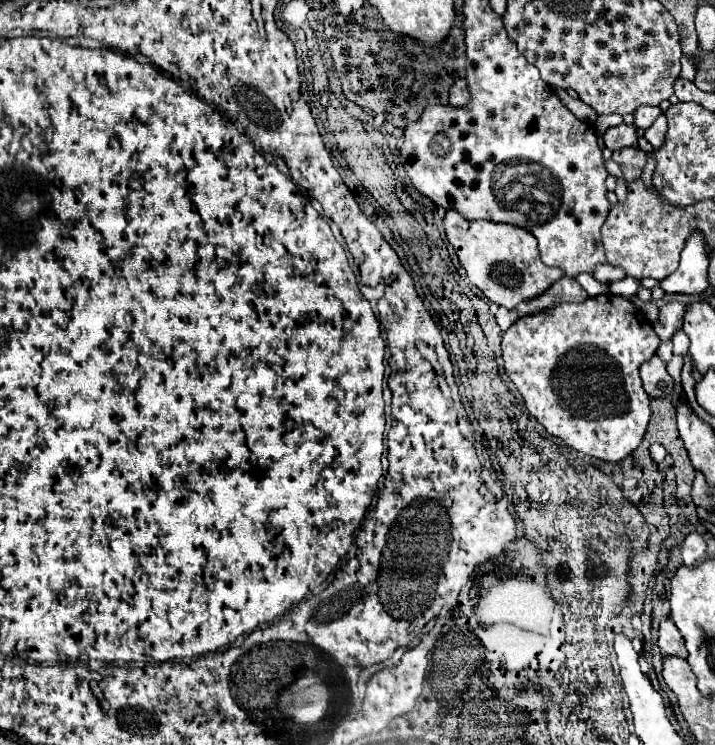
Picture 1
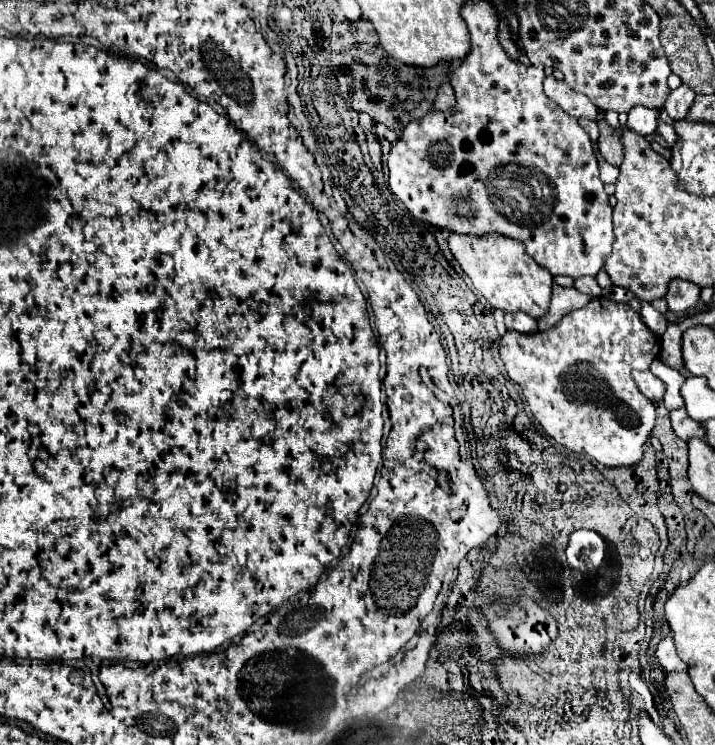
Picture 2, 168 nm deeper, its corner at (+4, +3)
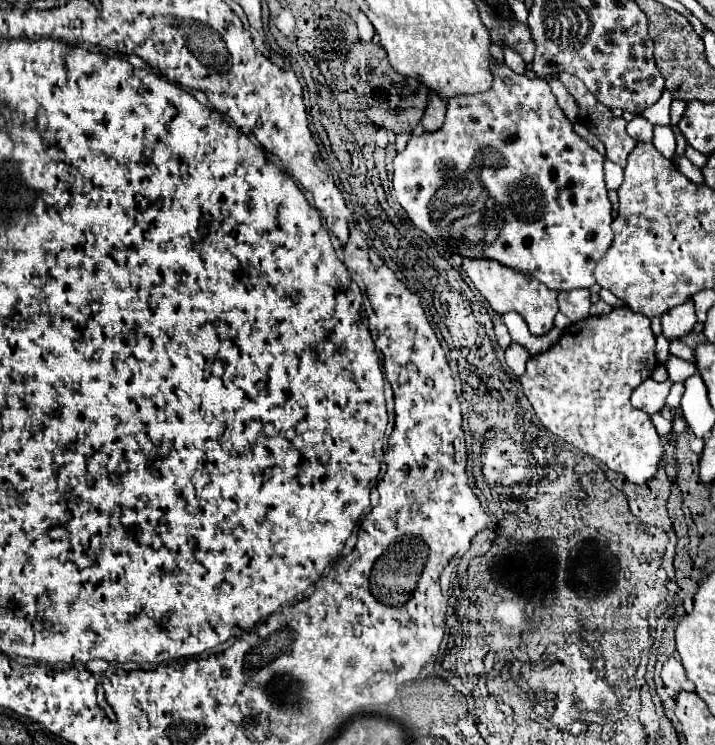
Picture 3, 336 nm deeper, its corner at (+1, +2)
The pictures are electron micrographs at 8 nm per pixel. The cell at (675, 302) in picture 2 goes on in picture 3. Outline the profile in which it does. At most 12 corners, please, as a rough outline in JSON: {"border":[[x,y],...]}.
{"border":[[692,300],[662,314],[668,342],[686,336],[696,324]]}

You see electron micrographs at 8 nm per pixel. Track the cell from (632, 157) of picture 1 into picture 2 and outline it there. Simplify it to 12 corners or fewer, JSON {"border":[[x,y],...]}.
{"border":[[601,123],[599,151],[607,163],[623,163],[623,145],[613,127]]}

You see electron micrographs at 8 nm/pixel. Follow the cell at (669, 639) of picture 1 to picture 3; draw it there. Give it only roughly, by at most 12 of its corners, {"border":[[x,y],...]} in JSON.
{"border":[[678,658],[662,666],[664,686],[678,696],[694,692]]}

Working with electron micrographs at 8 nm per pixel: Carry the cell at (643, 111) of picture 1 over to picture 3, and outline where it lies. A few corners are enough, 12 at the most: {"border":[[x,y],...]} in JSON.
{"border":[[642,116],[628,122],[626,132],[636,142],[652,142],[652,124]]}

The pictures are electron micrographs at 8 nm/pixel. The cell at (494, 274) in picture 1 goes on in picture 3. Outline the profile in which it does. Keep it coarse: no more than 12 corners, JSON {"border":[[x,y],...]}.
{"border":[[494,260],[462,268],[498,314],[518,312],[534,336],[558,314],[558,294]]}

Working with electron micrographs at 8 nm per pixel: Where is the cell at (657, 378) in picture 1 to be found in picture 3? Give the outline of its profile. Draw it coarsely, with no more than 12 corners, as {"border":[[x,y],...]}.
{"border":[[646,378],[632,392],[632,406],[656,414],[672,380]]}

